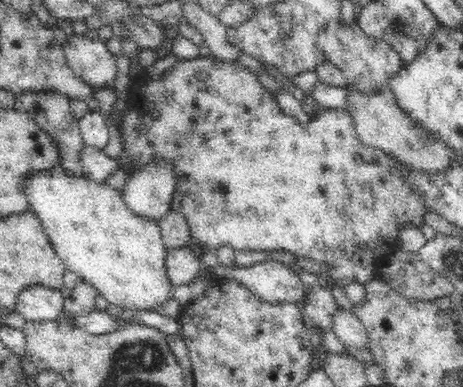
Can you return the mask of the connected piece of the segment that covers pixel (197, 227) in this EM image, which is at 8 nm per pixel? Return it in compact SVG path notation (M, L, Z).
M209 57L193 58L193 60L178 61L170 70L164 72L163 76L155 78L146 76L145 82L139 84L139 96L141 102L129 106L119 116L118 129L123 144L121 156L116 158L120 168L127 162L132 164L132 170L137 171L141 166L157 160L157 158L171 159L177 173L179 182L171 199L170 210L178 212L185 217L190 228L191 245L197 250L212 251L221 246L232 246L239 252L253 252L253 250L289 250L289 252L305 258L310 258L316 264L327 263L330 270L323 272L323 277L329 285L337 284L345 286L351 282L371 281L377 276L377 270L381 267L381 256L386 258L398 250L399 232L405 226L413 225L421 228L421 220L425 216L425 195L415 183L409 182L409 175L401 175L400 163L392 162L391 155L385 151L369 148L357 138L357 130L353 117L343 109L324 109L313 118L312 122L300 124L297 119L285 115L277 104L277 99L271 95L259 83L255 71L242 66L237 61L221 62L221 60Z

